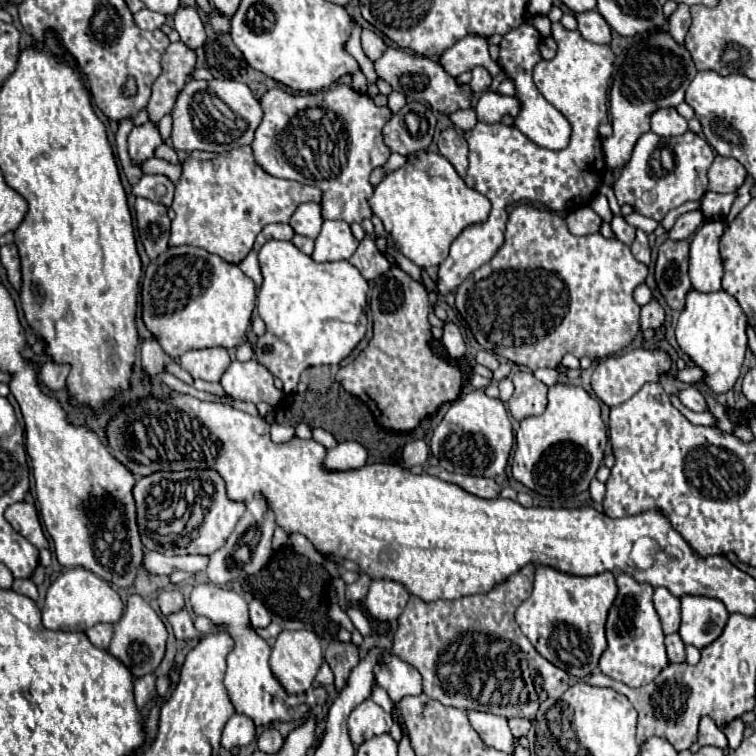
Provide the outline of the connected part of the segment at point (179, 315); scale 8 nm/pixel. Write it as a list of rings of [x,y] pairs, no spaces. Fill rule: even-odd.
[[[169,247],[145,269],[143,323],[173,359],[191,349],[239,347],[249,329],[255,301],[255,283],[237,265],[199,247]]]

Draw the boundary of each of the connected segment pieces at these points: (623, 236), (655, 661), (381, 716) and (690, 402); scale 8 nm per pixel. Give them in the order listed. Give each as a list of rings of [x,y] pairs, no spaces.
[[[615,215],[611,221],[611,229],[615,233],[615,239],[619,239],[625,245],[631,245],[635,241],[635,227],[627,225],[623,215]]]
[[[627,573],[617,575],[617,587],[619,587],[619,595],[613,607],[609,609],[609,617],[607,617],[609,645],[601,655],[599,669],[617,681],[623,681],[629,687],[641,687],[653,681],[653,677],[657,677],[657,673],[661,673],[661,669],[669,665],[665,657],[665,643],[663,643],[665,635],[651,601],[653,587],[645,583],[637,583]]]
[[[365,699],[363,703],[359,703],[349,715],[349,735],[353,745],[361,745],[363,741],[375,735],[383,735],[387,731],[389,731],[389,725],[387,725],[385,711],[371,699]]]
[[[687,387],[687,389],[679,391],[679,399],[687,409],[693,409],[693,411],[705,411],[707,409],[705,397],[695,387]]]

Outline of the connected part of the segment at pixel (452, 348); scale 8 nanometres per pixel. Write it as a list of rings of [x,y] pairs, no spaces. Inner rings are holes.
[[[449,319],[445,321],[445,327],[443,327],[443,345],[449,353],[451,359],[459,359],[463,357],[465,353],[465,341],[463,341],[463,333],[461,333],[461,327],[451,323]]]

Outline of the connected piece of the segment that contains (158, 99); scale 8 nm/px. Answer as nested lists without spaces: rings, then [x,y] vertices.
[[[183,41],[171,43],[167,47],[167,51],[161,57],[163,73],[153,83],[153,93],[151,93],[151,99],[147,105],[151,123],[159,123],[163,115],[173,111],[179,91],[183,89],[185,81],[189,79],[189,75],[195,69],[195,61],[197,61],[195,49],[187,47]]]

